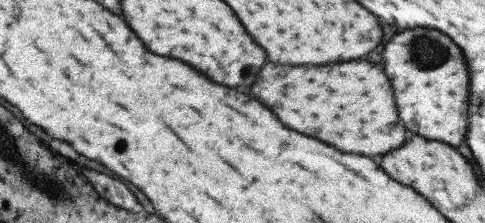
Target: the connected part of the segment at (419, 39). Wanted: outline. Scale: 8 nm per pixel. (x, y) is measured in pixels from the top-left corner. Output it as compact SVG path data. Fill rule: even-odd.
M428 28L404 29L384 45L381 65L392 81L396 109L400 109L400 121L404 121L408 131L450 146L464 141L468 107L466 65L460 49L446 35Z

